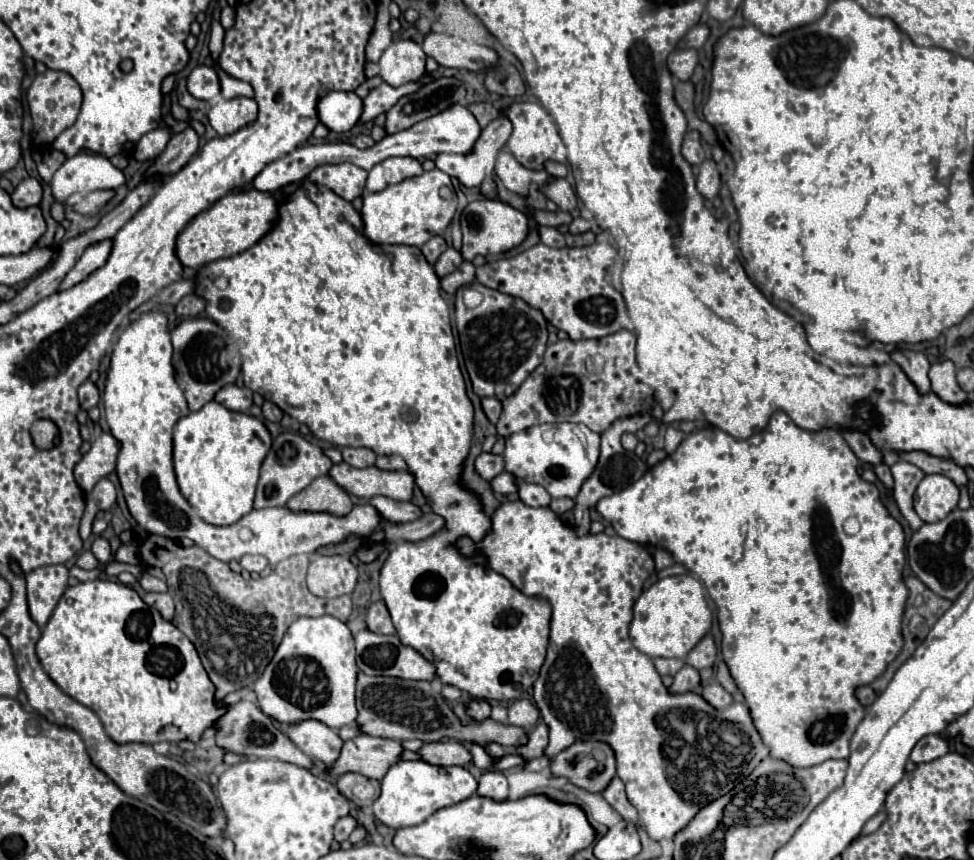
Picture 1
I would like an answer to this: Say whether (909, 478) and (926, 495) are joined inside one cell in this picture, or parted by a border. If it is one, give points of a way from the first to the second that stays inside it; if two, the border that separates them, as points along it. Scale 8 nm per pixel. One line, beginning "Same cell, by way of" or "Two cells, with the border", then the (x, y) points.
Two cells, with the border (924, 523), (914, 509), (914, 495), (917, 491), (917, 486), (926, 475)

